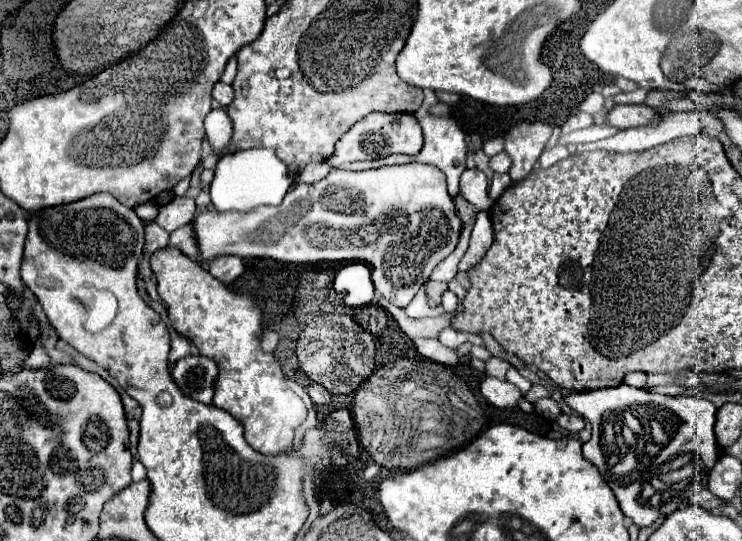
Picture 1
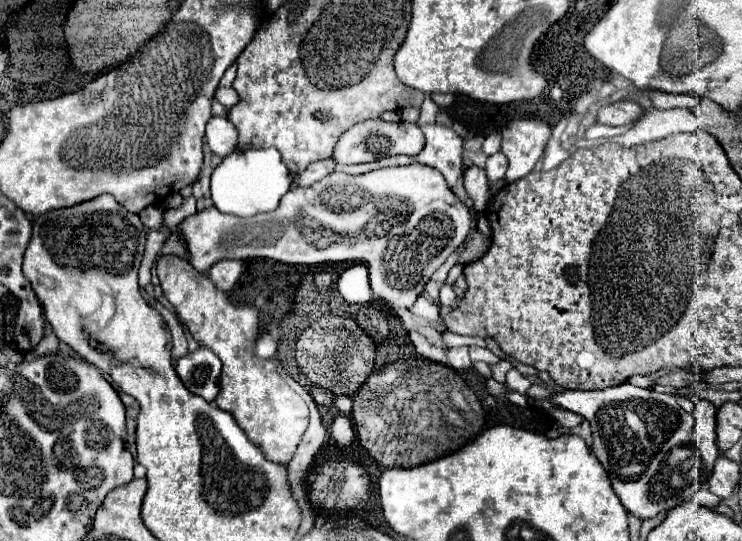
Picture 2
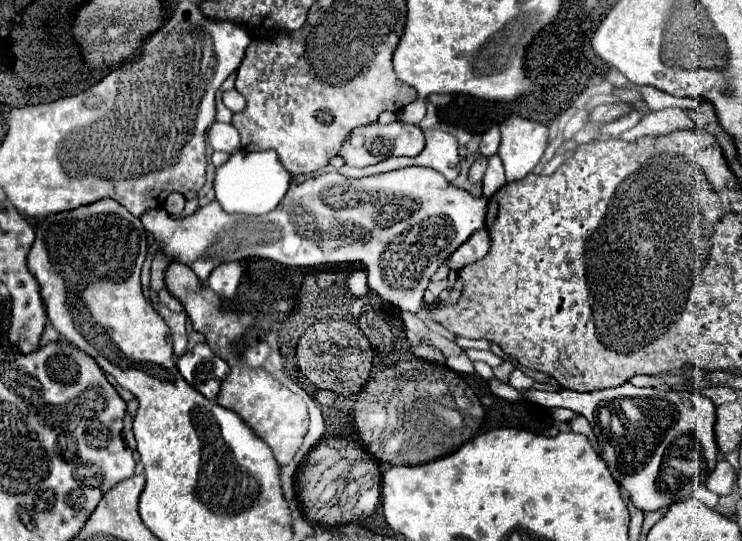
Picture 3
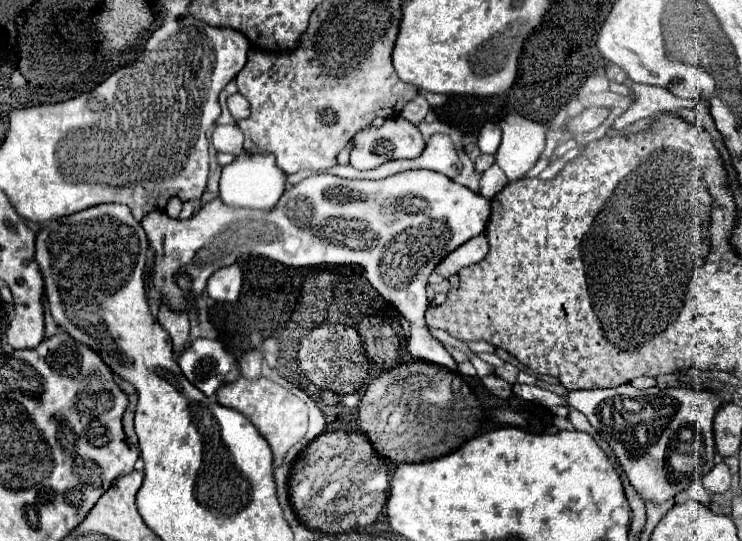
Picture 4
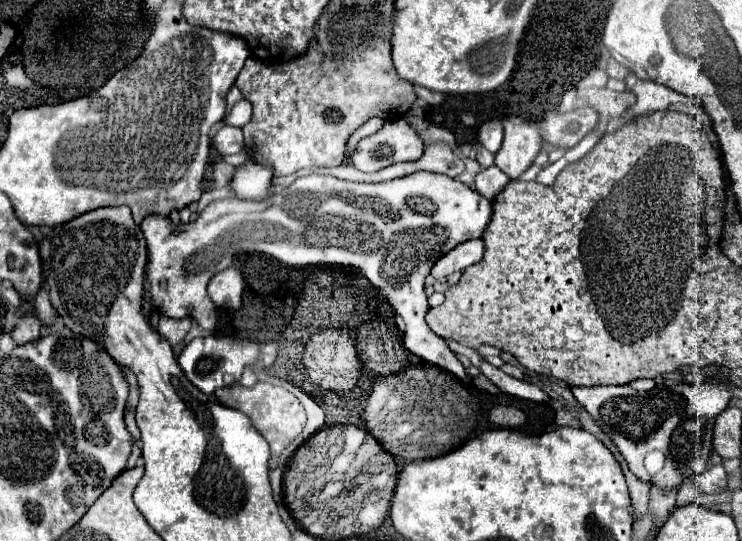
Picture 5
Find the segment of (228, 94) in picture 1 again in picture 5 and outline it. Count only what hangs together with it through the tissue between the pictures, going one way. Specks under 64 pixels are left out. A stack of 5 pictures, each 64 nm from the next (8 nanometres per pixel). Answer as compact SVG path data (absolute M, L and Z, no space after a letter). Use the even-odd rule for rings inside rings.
M242 98L242 100L230 110L230 114L224 118L224 124L236 126L236 128L244 128L244 126L250 122L250 116L252 116L252 106L248 104L246 98Z

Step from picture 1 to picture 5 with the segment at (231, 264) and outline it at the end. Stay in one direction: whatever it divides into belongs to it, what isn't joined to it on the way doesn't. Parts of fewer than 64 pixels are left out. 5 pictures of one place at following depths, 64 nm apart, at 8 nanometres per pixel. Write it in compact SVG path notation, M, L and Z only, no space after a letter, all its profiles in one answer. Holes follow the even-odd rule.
M226 268L218 272L208 284L208 296L218 308L234 308L242 306L244 280L238 268Z

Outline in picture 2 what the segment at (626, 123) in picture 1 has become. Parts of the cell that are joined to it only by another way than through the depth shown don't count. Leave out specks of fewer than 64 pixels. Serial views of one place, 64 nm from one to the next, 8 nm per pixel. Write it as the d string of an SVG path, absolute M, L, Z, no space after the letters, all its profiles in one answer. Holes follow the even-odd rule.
M618 100L614 104L602 106L598 110L596 120L602 124L610 124L610 126L620 126L620 124L628 124L628 122L636 122L640 118L644 110L630 100Z

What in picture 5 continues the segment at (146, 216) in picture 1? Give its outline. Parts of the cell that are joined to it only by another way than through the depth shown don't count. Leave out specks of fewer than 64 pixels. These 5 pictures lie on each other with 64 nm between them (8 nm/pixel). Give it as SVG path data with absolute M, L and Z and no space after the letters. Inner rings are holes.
M416 172L406 178L382 182L382 184L360 184L346 182L332 176L310 174L304 178L296 178L288 188L272 194L268 202L256 200L214 200L204 212L188 224L176 226L170 218L164 216L148 216L140 224L146 246L148 246L148 264L146 264L146 282L148 282L148 302L152 310L160 316L168 318L192 318L198 322L202 330L214 332L217 316L216 306L206 294L206 286L210 278L232 264L232 256L240 250L246 252L264 252L274 256L276 260L290 266L308 266L308 264L340 264L358 268L372 286L386 292L388 302L394 310L404 318L404 346L424 358L440 366L442 370L454 374L460 382L470 384L472 378L466 374L464 366L456 358L456 354L448 348L448 344L436 336L424 316L428 312L428 298L424 294L424 278L438 258L450 252L460 242L480 238L484 228L488 226L492 216L492 202L468 188L466 184L432 172Z

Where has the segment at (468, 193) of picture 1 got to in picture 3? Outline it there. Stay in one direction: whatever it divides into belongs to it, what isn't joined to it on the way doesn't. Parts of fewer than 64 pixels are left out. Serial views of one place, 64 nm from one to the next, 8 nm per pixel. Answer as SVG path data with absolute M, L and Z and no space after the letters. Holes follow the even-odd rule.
M486 156L478 158L478 160L472 164L472 168L470 168L470 180L472 180L472 182L482 182L482 176L484 176L486 166L488 166L488 158L486 158Z

